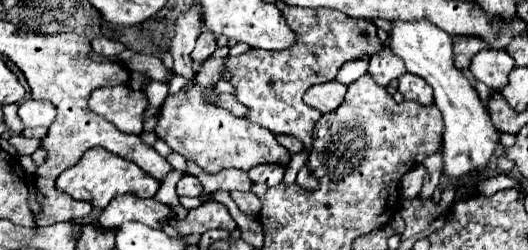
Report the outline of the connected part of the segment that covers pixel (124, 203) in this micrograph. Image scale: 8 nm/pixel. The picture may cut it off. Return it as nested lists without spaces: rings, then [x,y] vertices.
[[[134,194],[116,196],[100,214],[102,228],[118,228],[122,222],[142,222],[150,228],[160,228],[160,222],[174,216],[174,212],[154,198],[138,198]]]

